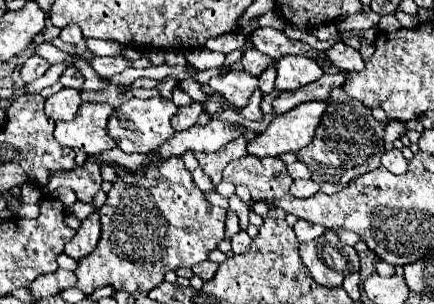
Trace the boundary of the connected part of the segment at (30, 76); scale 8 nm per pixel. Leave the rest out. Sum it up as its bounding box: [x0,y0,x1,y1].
[21,56,51,82]

